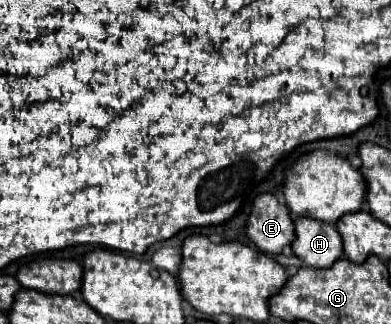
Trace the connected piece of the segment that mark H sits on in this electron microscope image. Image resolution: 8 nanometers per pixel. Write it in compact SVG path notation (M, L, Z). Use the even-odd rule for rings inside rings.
M297 218L295 220L295 234L297 234L297 238L293 240L291 248L293 248L295 256L299 256L311 268L329 268L333 262L337 262L343 256L343 246L341 246L343 240L333 224L319 222L313 218Z

